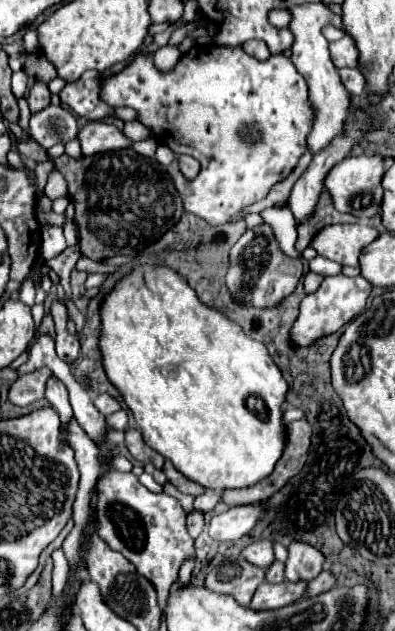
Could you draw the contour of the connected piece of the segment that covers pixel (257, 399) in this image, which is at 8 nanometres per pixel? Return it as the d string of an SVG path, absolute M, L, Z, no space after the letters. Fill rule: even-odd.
M142 266L142 268L134 270L130 276L126 276L124 280L120 280L120 284L114 288L112 294L106 296L106 300L102 304L100 350L102 350L102 358L104 358L104 370L110 378L110 382L124 396L124 402L128 404L128 408L132 410L136 424L144 436L144 442L150 448L154 448L158 454L162 454L166 460L170 460L176 466L176 470L180 474L184 474L188 480L194 480L196 484L204 486L206 490L224 492L224 490L236 490L236 488L250 488L274 472L276 462L280 460L280 456L284 454L286 444L288 444L288 430L286 430L286 424L282 422L282 404L286 400L288 384L286 384L280 368L268 354L266 346L258 340L248 338L236 322L232 322L218 310L204 306L198 300L196 292L186 284L186 280L180 274L176 274L170 268Z

